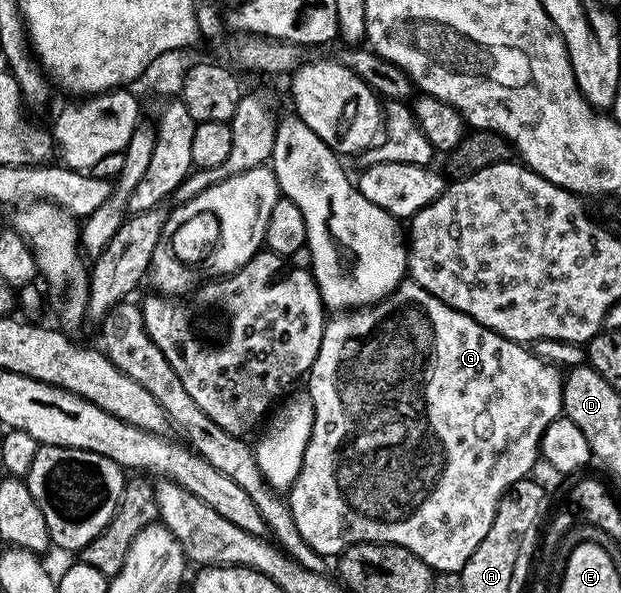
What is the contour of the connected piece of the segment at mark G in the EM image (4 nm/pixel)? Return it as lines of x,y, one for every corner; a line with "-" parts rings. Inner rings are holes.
404,281
404,282
402,282
402,283
400,283
400,284
399,284
399,286
398,286
398,287
396,287
396,288
395,288
395,290
393,290
393,291
390,291
390,292
389,292
389,293
388,293
388,295
387,295
387,298
386,298
386,299
383,299
383,300
382,300
382,301
381,301
381,302
379,302
379,303
376,303
376,304
374,304
374,305
372,305
372,306
370,306
370,307
360,307
360,308
358,308
358,309
352,309
352,310
350,310
350,311
348,311
348,312
346,312
346,313
335,313
335,314
332,314
332,315
331,315
331,316
330,316
330,318
328,318
328,319
327,319
327,320
326,320
326,322
324,322
324,325
323,325
323,336
322,336
322,337
321,337
321,349
320,349
320,350
319,350
319,352
318,352
318,353
317,353
317,357
316,357
316,358
315,358
315,360
314,360
314,361
313,361
313,365
312,365
312,366
311,366
311,370
310,370
310,372
309,372
309,374
308,374
308,375
307,375
307,376
306,376
306,379
305,379
305,384
306,384
306,383
307,383
307,387
305,387
305,391
306,391
306,394
308,394
308,395
310,395
310,397
311,397
311,400
312,400
312,401
313,401
313,413
314,413
314,414
315,414
315,416
314,416
314,417
313,417
313,429
312,429
312,430
311,430
311,436
310,436
310,437
309,437
309,445
305,445
305,457
304,457
304,458
303,458
303,468
302,468
302,469
301,469
301,473
297,473
297,477
296,477
296,478
295,478
295,483
294,483
294,484
293,484
293,485
292,485
292,486
291,486
291,488
290,488
290,489
289,489
289,502
290,502
290,504
291,504
291,512
292,512
292,513
293,513
293,521
297,521
297,529
298,529
298,531
299,531
299,532
301,532
301,537
305,537
305,541
306,541
306,542
307,542
307,543
308,543
308,545
310,545
310,546
311,546
311,547
312,547
312,549
314,549
314,550
315,550
315,551
316,551
316,553
318,553
318,555
322,555
322,556
324,556
324,557
330,557
330,555
332,555
332,557
338,557
338,556
340,556
340,555
342,555
342,553
343,553
343,551
344,551
344,550
345,550
345,548
347,548
347,547
352,547
352,545
354,545
354,543
362,543
362,542
364,542
364,543
392,543
392,544
393,544
393,545
397,545
397,546
398,546
398,547
404,547
404,548
405,548
405,549
409,549
409,550
410,550
410,551
412,551
412,552
413,552
413,554
415,554
415,555
416,555
416,556
417,556
417,557
421,557
421,561
425,561
425,565
429,565
429,566
430,566
430,567
431,567
431,570
432,570
432,572
435,572
435,573
438,573
438,572
441,572
441,571
458,571
458,572
462,572
462,570
463,570
463,566
464,566
464,565
466,565
466,563
467,563
467,562
468,562
468,561
469,561
469,557
473,557
473,553
474,553
474,552
475,552
475,550
476,550
476,549
477,549
477,545
481,545
481,541
485,541
485,533
489,533
489,525
493,525
493,517
494,517
494,516
495,516
495,514
496,514
496,513
497,513
497,505
498,505
498,504
499,504
499,498
500,498
500,497
501,497
501,496
502,496
502,495
503,495
503,494
505,494
505,492
507,492
507,491
509,491
509,490
511,490
511,487
512,487
512,486
513,486
513,484
515,484
515,483
517,483
517,482
520,482
520,481
523,481
523,480
526,480
526,479
527,479
527,478
528,478
528,476
530,476
530,475
527,475
527,474
529,474
529,473
530,473
530,471
531,471
531,470
533,470
533,469
534,469
534,467
535,467
535,459
536,459
536,463
537,463
537,460
538,460
538,459
539,459
539,458
540,458
540,455
541,455
541,452
540,452
540,450
539,450
539,443
540,443
540,442
541,442
541,440
542,440
542,439
543,439
543,434
544,434
544,433
545,433
545,429
549,429
549,425
550,425
550,424
551,424
551,422
552,422
552,421
554,421
554,420
555,420
555,419
558,419
558,418
560,418
560,416
562,416
562,415
563,415
563,381
564,381
564,376
563,376
563,375
562,375
562,374
561,374
561,371
560,371
560,375
559,375
559,371
558,371
558,369
557,369
557,368
555,368
555,367
554,367
554,365
553,365
553,364
551,364
551,363
542,363
542,361
541,361
541,360
539,360
539,359
538,359
538,357
537,357
537,356
535,356
535,355
534,355
534,353
533,353
533,352
531,352
531,351
534,351
534,350
531,350
531,349
528,349
528,348
527,348
527,347
526,347
526,346
524,346
524,344
521,344
521,343
515,343
515,342
513,342
513,341
512,341
512,340
511,340
511,339
507,339
507,338
506,338
506,337
504,337
504,335
498,335
498,333
497,333
497,332
495,332
495,331
490,331
490,329
488,329
488,328
487,328
487,327
486,327
486,326
485,326
485,325
481,325
481,324
480,324
480,323
478,323
478,322
477,322
477,321
473,321
473,317
469,317
469,316
468,316
468,315
466,315
466,314
465,314
465,313
461,313
461,312
460,312
460,311
458,311
458,310
457,310
457,309
453,309
453,308
452,308
452,307
450,307
450,306
449,306
449,305
445,305
445,304
444,304
444,303
442,303
442,302
441,302
441,301
440,301
440,300
439,300
439,299
438,299
438,298
437,298
437,297
433,297
433,293
429,293
429,292
428,292
428,291
427,291
427,290
426,290
426,289
425,289
425,288
424,288
424,287
422,287
422,286
421,286
421,285
417,285
417,284
416,284
416,283
414,283
414,282
413,282
413,281

